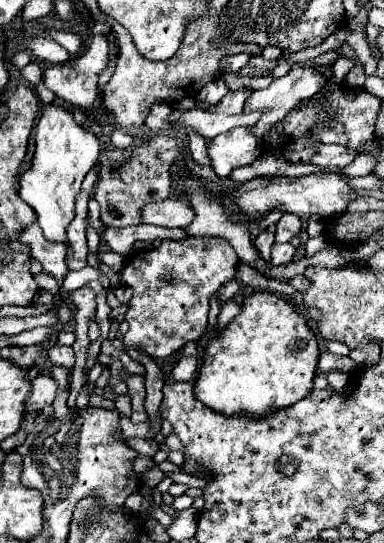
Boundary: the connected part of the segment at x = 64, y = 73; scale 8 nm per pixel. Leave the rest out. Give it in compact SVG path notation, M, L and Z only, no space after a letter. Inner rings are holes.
M94 35L90 45L86 47L86 53L68 61L68 63L60 63L60 65L50 65L44 69L44 85L62 101L72 103L74 107L88 111L92 109L98 101L100 101L100 89L98 89L98 77L100 73L108 67L110 59L108 59L110 47L108 47L108 39L106 35Z

